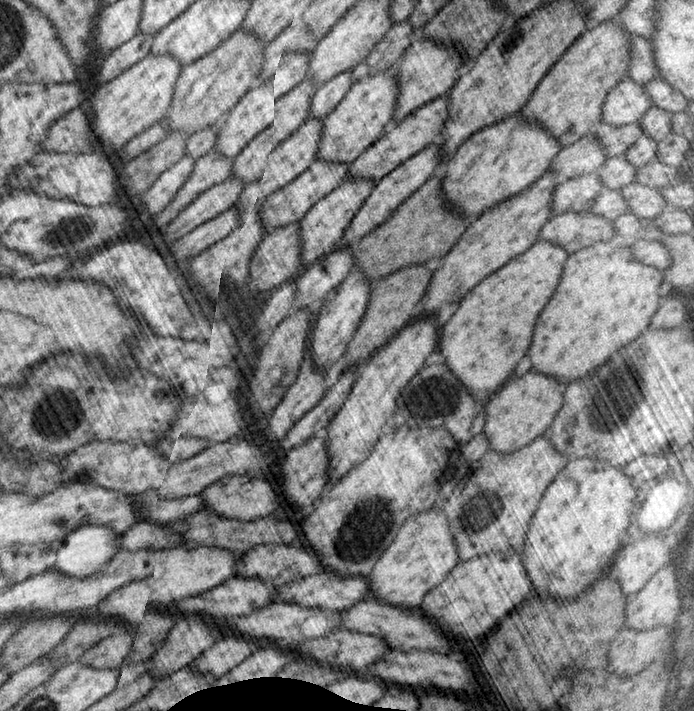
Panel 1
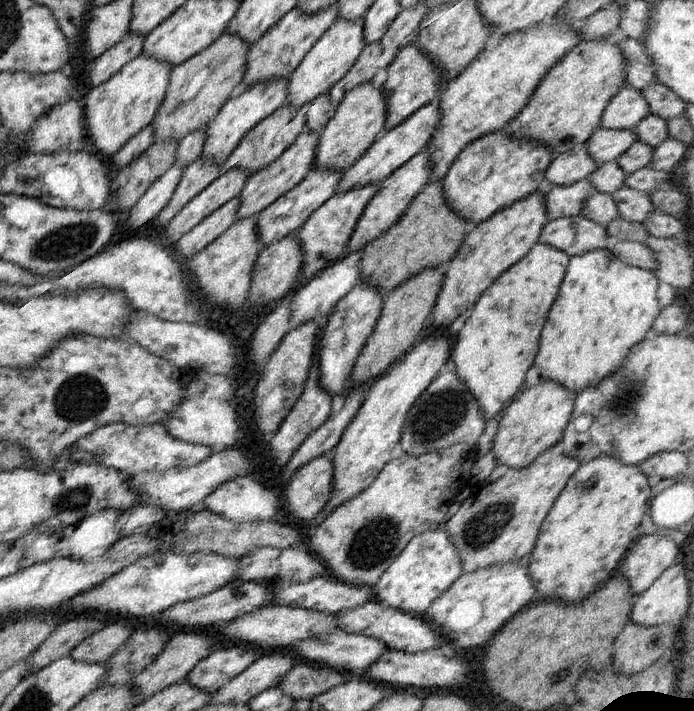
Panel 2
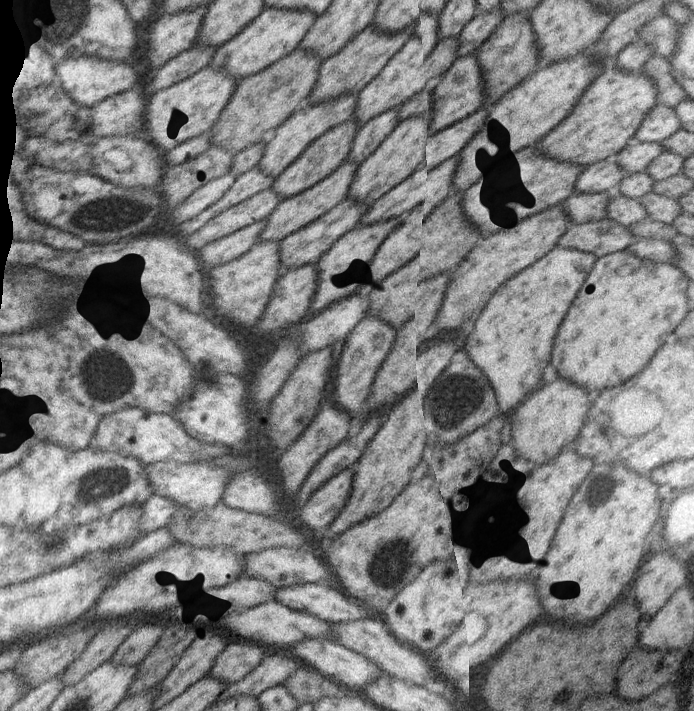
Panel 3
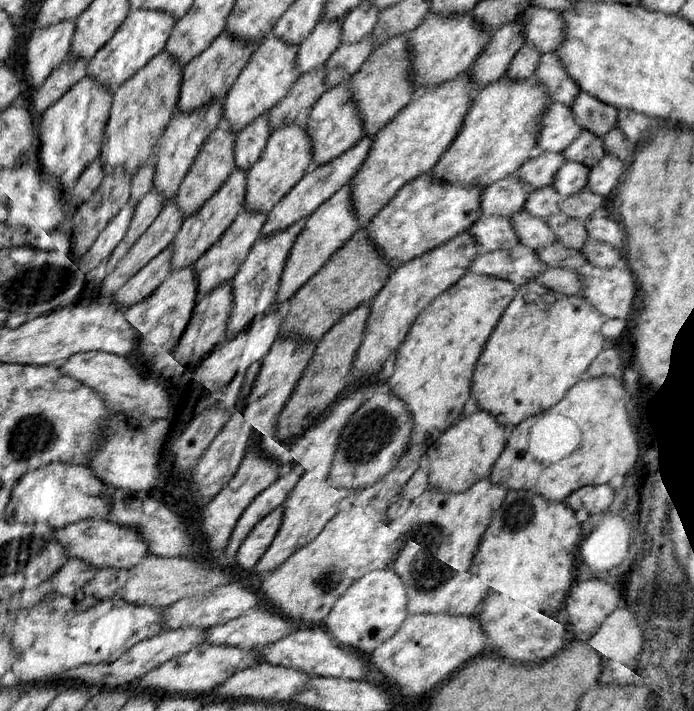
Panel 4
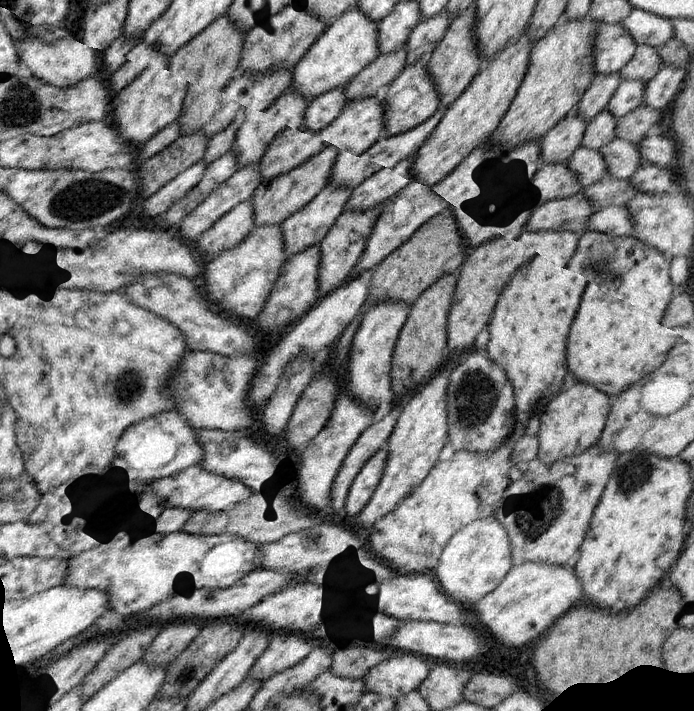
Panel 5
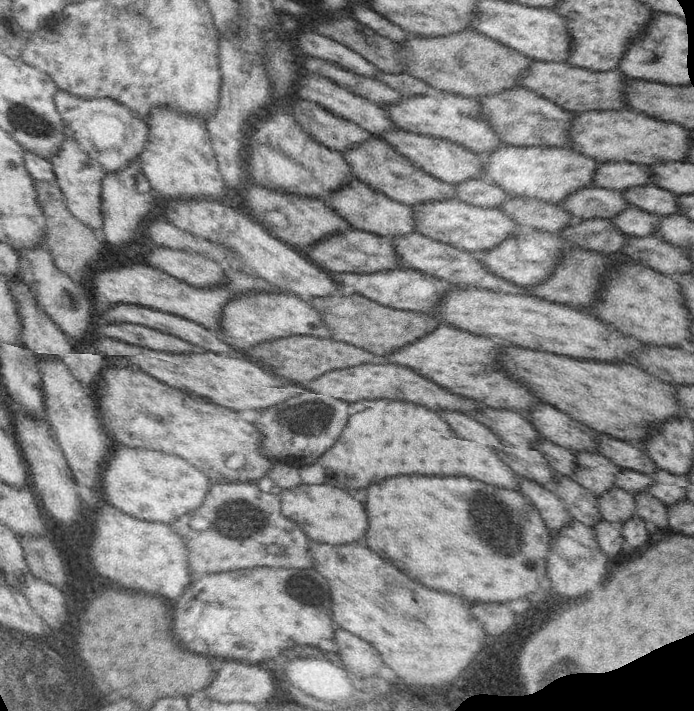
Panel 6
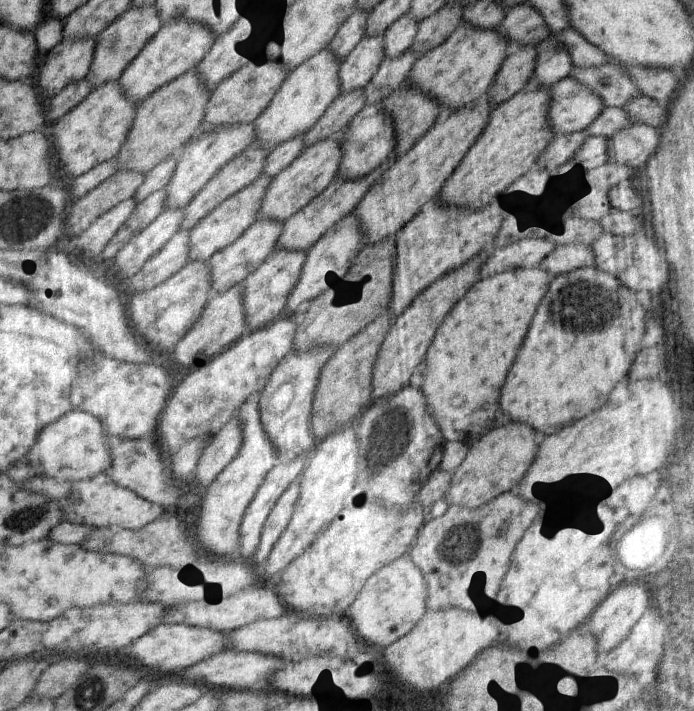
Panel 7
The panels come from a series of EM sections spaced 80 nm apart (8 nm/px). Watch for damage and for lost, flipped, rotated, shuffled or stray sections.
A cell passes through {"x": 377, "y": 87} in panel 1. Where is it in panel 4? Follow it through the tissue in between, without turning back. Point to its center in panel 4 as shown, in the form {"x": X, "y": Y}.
{"x": 288, "y": 156}

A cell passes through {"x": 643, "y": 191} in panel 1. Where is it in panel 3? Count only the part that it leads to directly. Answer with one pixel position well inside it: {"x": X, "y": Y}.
{"x": 663, "y": 210}

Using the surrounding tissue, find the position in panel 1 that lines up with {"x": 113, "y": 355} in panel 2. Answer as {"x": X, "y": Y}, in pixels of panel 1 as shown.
{"x": 92, "y": 365}

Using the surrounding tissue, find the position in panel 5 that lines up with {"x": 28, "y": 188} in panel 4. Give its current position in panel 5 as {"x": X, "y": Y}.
{"x": 107, "y": 137}

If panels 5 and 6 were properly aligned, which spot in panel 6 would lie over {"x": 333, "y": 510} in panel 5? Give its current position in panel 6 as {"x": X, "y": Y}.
{"x": 109, "y": 313}

